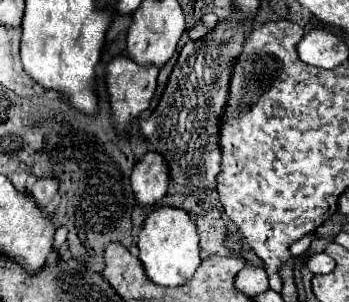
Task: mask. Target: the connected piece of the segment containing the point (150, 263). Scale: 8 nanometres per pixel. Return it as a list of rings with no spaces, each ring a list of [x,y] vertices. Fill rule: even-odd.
[[[160,206],[154,212],[150,212],[138,236],[138,248],[146,274],[150,276],[152,282],[160,286],[182,286],[192,278],[192,274],[200,266],[198,230],[188,212],[182,208]]]

